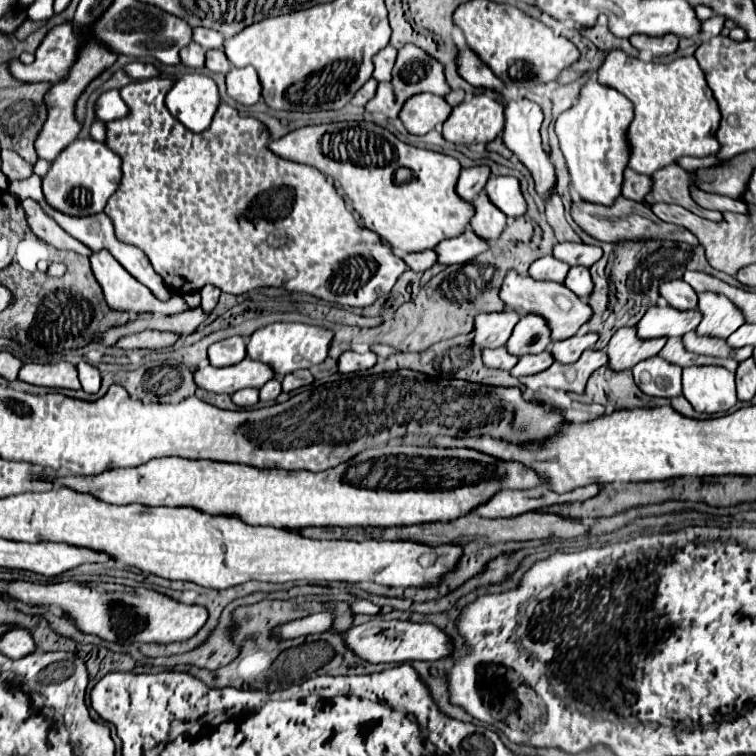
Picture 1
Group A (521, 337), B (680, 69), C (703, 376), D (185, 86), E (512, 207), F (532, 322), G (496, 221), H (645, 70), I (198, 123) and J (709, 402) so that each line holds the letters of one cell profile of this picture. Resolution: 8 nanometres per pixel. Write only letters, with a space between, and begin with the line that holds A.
A F
B H
C J
D I
E
G

